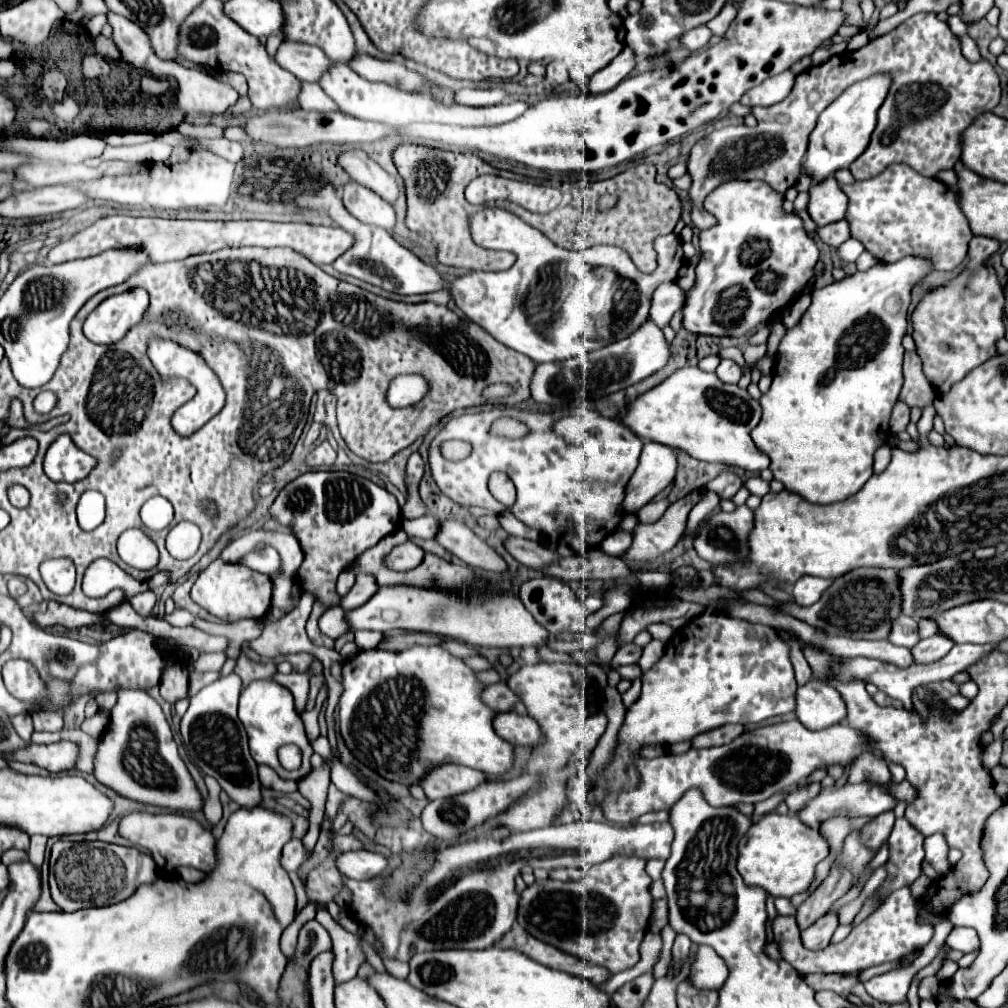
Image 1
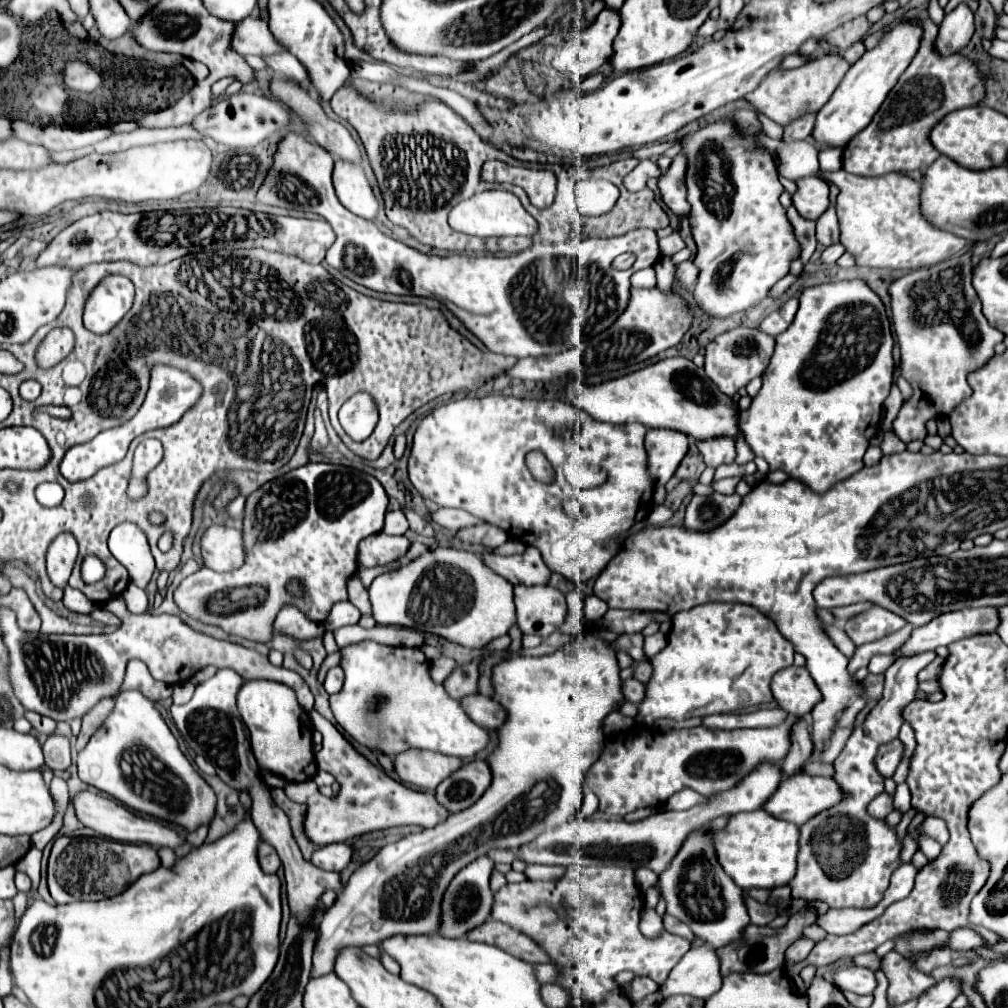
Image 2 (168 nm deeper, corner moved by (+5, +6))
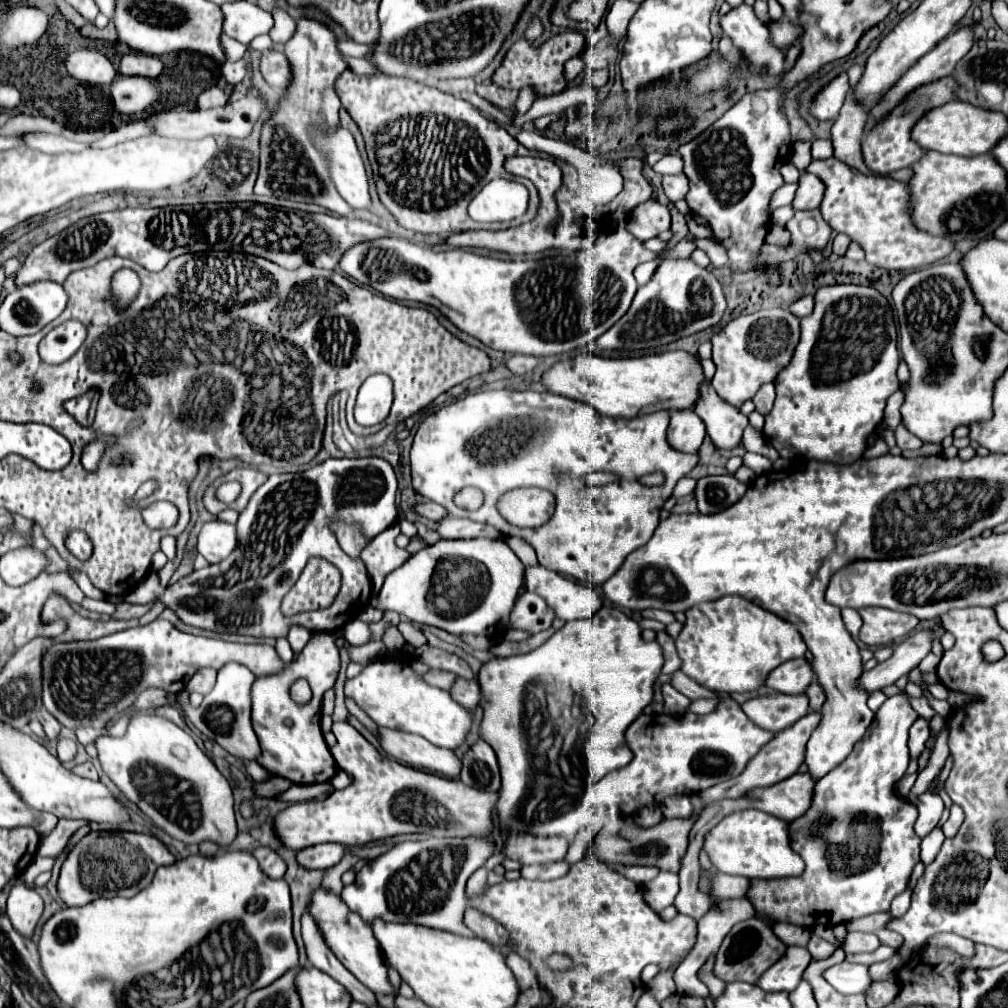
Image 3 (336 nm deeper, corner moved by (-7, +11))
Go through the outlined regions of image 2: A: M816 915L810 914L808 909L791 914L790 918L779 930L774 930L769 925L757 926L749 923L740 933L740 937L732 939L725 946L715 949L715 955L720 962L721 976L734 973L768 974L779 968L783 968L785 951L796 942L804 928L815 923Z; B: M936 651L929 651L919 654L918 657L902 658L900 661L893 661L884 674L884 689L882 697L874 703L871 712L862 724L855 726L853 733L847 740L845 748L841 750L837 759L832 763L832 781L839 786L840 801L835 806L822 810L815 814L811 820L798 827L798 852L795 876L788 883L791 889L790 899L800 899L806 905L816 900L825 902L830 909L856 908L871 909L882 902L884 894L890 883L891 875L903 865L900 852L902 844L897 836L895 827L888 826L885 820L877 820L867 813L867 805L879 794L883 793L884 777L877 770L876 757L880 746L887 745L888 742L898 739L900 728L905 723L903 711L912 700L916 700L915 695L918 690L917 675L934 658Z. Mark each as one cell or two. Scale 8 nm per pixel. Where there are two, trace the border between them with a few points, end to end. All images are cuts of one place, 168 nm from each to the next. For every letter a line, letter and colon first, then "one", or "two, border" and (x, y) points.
A: one
B: one

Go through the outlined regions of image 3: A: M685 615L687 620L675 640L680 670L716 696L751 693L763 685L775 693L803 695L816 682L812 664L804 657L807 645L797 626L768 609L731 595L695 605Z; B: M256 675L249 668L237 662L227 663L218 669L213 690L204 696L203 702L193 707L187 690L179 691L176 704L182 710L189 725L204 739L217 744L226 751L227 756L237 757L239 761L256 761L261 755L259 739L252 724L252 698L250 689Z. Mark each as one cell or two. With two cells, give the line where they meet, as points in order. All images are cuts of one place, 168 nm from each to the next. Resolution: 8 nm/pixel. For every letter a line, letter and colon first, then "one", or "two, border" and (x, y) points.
A: two, border (803, 657), (789, 658), (779, 664), (766, 677), (766, 684)
B: one

